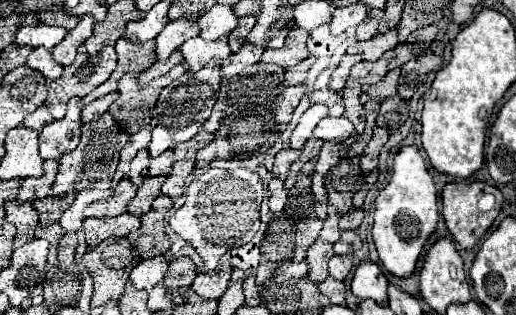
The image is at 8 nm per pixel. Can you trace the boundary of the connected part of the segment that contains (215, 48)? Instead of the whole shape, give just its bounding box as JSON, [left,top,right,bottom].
[182,37,230,73]

